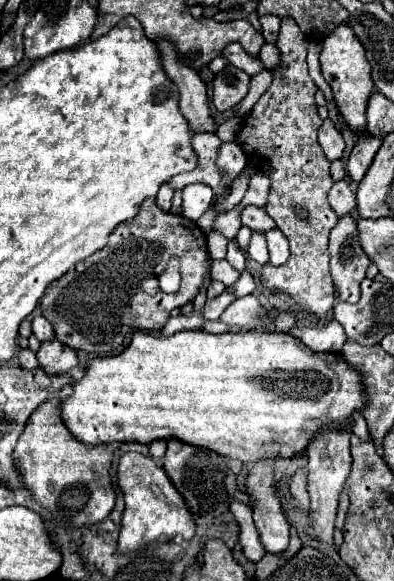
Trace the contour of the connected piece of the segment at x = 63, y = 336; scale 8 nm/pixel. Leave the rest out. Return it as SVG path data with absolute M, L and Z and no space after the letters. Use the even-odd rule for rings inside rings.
M148 198L142 206L138 216L134 220L128 220L126 224L120 224L106 244L106 248L94 252L94 256L78 262L70 272L66 272L60 280L54 280L50 288L46 288L46 294L40 300L42 316L54 326L56 338L70 346L72 350L82 350L90 354L110 354L122 348L122 344L128 340L128 336L136 330L148 330L158 332L166 320L170 318L172 308L184 306L188 300L192 300L200 286L202 278L206 274L206 234L196 226L196 222L186 220L184 216L176 216L172 212L164 212L156 206L154 198ZM176 256L180 258L180 288L174 294L164 294L158 286L158 276L168 268L168 260Z

